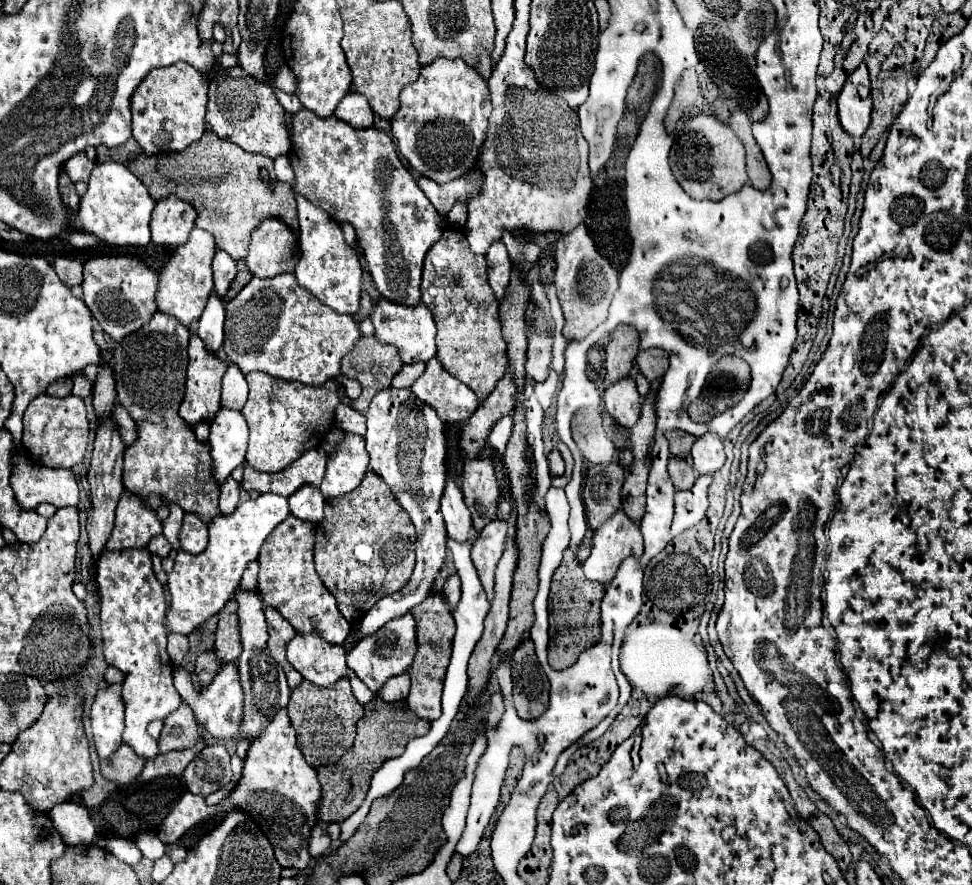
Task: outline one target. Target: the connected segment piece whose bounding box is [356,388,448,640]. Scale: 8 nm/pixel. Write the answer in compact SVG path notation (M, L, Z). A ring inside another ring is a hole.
M386 388L372 398L366 412L366 450L370 454L372 472L378 474L386 486L392 490L396 502L410 516L416 528L416 566L408 584L388 598L380 598L376 606L358 622L356 640L374 634L392 618L404 616L408 610L424 602L434 590L436 576L446 562L446 526L440 514L440 498L446 484L446 454L448 436L446 422L416 398L410 388Z

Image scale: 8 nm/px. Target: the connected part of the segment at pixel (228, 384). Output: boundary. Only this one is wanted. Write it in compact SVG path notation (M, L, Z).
M228 364L222 380L222 406L242 410L248 398L248 384L242 370L236 364Z

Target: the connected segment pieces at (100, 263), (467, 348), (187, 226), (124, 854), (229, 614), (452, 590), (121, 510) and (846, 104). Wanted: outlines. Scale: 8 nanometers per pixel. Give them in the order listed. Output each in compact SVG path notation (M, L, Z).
M94 256L84 262L82 298L102 330L114 342L120 342L124 336L140 330L140 326L158 312L156 282L158 274L136 256Z
M446 226L440 240L428 250L420 286L422 302L432 310L438 328L436 358L452 376L472 388L482 402L506 374L506 344L500 334L498 300L488 284L486 258L468 250L462 228Z
M166 196L156 200L152 212L152 242L158 246L182 246L196 222L196 208L178 196Z
M114 838L114 840L108 840L106 842L106 848L118 858L122 860L124 864L128 866L136 866L140 860L142 860L142 852L136 848L134 842L128 842L124 838Z
M230 598L218 614L216 654L222 662L234 662L240 656L240 622L236 620L236 598Z
M452 574L452 576L446 580L442 594L444 594L444 600L448 602L450 610L454 610L454 608L456 608L456 602L460 600L460 578L456 578L456 574Z
M124 490L118 508L116 508L116 524L108 538L108 550L122 550L122 548L146 548L148 540L162 532L162 524L156 512L144 502Z
M862 62L848 76L844 88L838 94L838 120L842 130L852 138L860 138L870 124L870 112L872 112L870 80L868 68Z

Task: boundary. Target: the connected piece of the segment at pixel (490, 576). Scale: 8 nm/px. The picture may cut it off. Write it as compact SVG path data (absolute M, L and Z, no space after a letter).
M492 520L478 536L472 546L472 562L478 570L480 582L486 590L488 600L494 598L494 572L496 564L504 552L504 542L508 538L508 522Z

